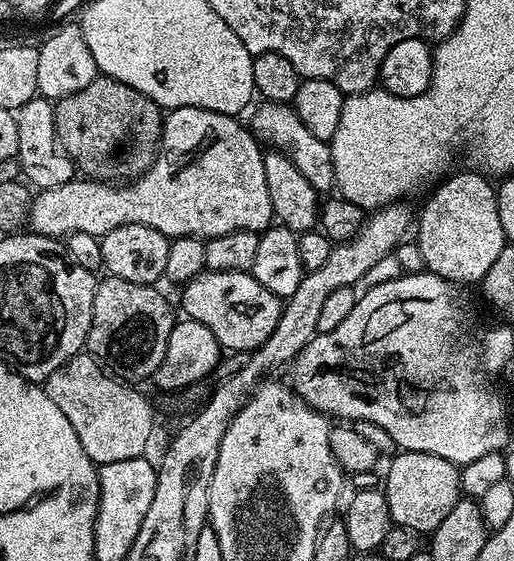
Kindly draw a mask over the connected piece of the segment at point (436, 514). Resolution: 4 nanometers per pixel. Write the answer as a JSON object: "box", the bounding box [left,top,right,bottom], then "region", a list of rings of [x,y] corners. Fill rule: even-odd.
{"box":[384,450,462,536],"region":[[[415,450],[395,453],[390,459],[386,476],[384,472],[384,493],[391,523],[414,530],[420,536],[433,534],[436,528],[440,528],[444,516],[448,516],[458,503],[462,488],[459,467],[440,456]]]}

